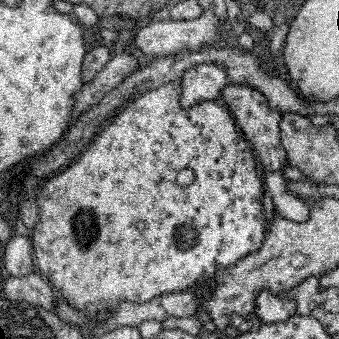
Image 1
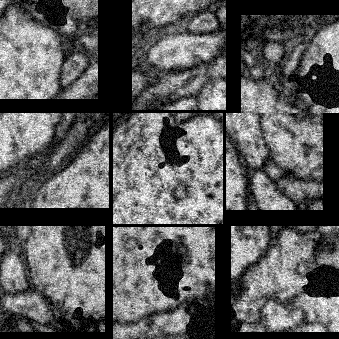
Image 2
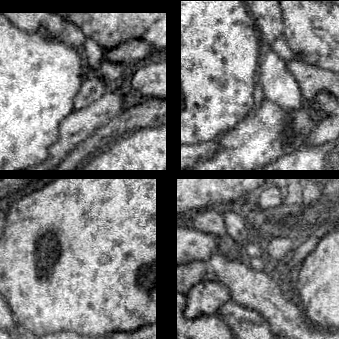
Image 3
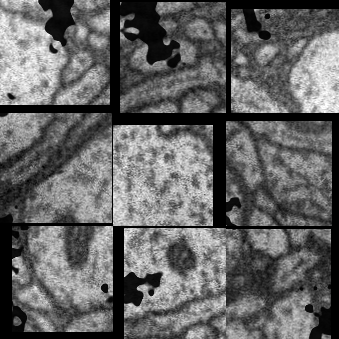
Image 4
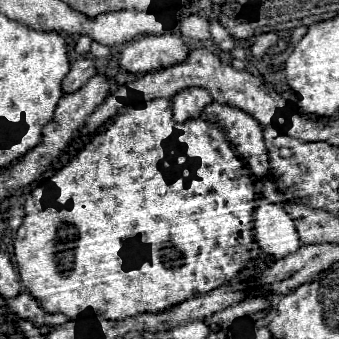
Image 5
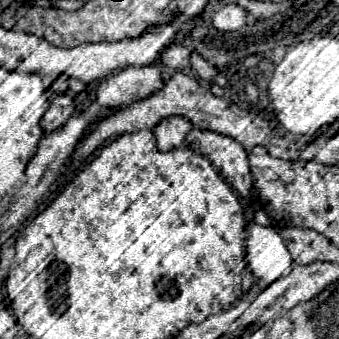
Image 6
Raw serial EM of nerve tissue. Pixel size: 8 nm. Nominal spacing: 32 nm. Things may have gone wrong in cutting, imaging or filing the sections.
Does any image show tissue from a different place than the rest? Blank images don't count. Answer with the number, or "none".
none

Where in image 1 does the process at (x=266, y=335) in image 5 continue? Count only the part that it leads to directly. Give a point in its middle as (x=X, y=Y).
(x=270, y=308)

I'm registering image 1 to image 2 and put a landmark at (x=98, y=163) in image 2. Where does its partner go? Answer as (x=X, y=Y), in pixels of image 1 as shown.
(x=104, y=161)

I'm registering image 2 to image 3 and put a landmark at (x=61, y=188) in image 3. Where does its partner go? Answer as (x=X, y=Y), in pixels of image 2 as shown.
(x=82, y=164)

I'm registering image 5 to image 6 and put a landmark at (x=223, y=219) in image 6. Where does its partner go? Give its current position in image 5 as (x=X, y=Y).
(x=234, y=192)

